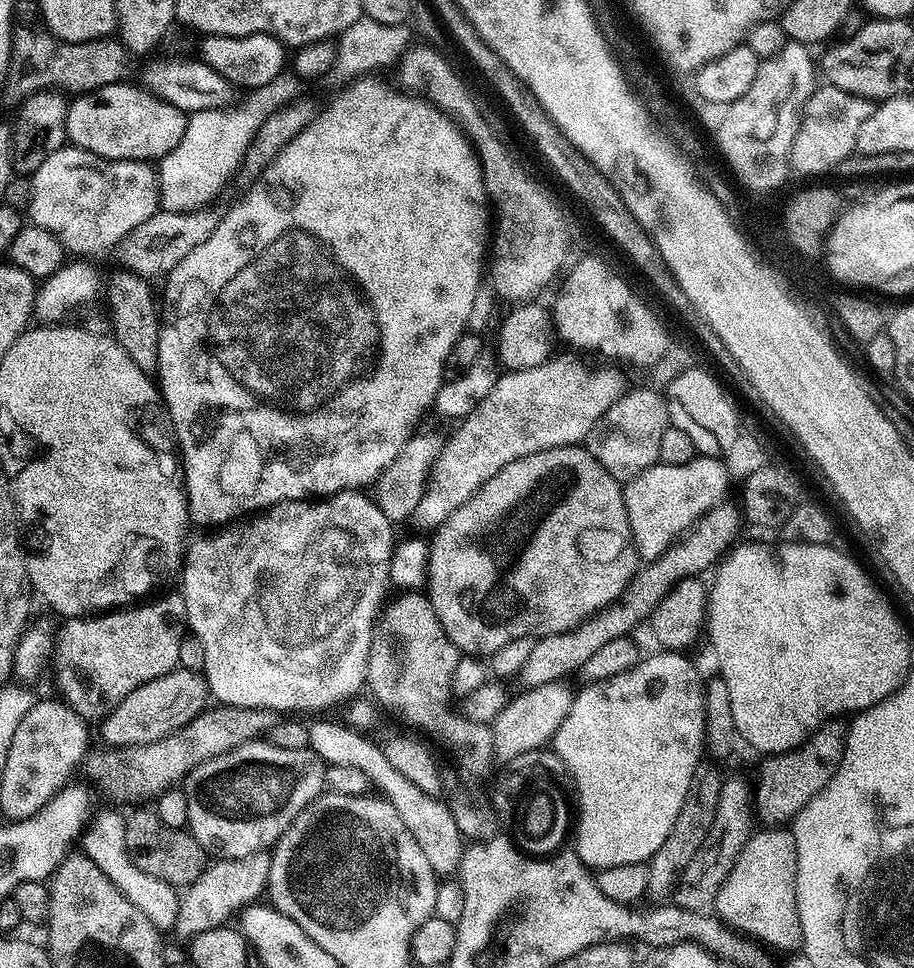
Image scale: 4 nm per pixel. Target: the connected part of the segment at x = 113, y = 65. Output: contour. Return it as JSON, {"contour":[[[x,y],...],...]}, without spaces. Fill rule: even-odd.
{"contour":[[[40,26],[37,28],[17,27],[12,33],[12,57],[8,63],[8,79],[2,84],[4,100],[8,104],[19,106],[23,104],[27,96],[33,96],[35,92],[59,90],[64,94],[69,94],[68,92],[79,94],[93,92],[95,88],[101,88],[107,84],[119,84],[127,77],[124,75],[128,72],[128,59],[130,59],[128,49],[116,38],[71,44],[65,40],[59,40],[51,32]]]}

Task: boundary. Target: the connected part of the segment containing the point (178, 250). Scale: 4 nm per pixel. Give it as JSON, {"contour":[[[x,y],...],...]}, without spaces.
{"contour":[[[157,210],[146,222],[142,222],[142,226],[134,226],[134,230],[130,230],[128,236],[123,236],[118,241],[114,249],[114,257],[121,269],[133,272],[135,276],[142,276],[145,280],[155,281],[155,276],[159,278],[167,277],[169,272],[174,270],[174,266],[178,266],[178,262],[182,262],[182,258],[186,258],[186,254],[190,254],[190,250],[194,250],[194,246],[202,246],[202,242],[206,242],[206,238],[210,238],[212,231],[216,229],[217,213],[212,210],[201,210],[198,212],[166,212]]]}

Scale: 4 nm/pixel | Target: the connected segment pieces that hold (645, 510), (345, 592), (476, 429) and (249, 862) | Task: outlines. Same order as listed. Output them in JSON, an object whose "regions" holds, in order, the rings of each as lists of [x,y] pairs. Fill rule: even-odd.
{"regions":[[[[697,455],[682,466],[655,463],[623,485],[626,514],[641,561],[651,562],[671,548],[701,516],[725,499],[728,472],[723,459]]],[[[349,490],[347,492],[336,492],[333,496],[327,498],[309,498],[307,500],[284,500],[281,504],[273,504],[271,508],[265,508],[255,514],[249,515],[247,518],[237,519],[235,522],[229,522],[223,526],[217,527],[213,536],[204,536],[201,540],[193,539],[187,545],[186,555],[184,557],[184,566],[182,569],[182,581],[184,580],[184,589],[182,595],[184,598],[184,605],[186,606],[186,624],[190,627],[191,635],[198,637],[202,642],[202,646],[206,646],[206,662],[204,663],[204,671],[202,673],[205,680],[208,682],[209,693],[213,697],[217,696],[217,701],[220,704],[229,704],[230,706],[238,706],[239,708],[268,708],[271,712],[277,714],[300,714],[296,712],[316,712],[312,714],[320,714],[323,708],[332,708],[335,704],[340,704],[343,700],[351,701],[359,688],[365,687],[368,679],[368,662],[365,659],[366,648],[362,643],[356,644],[352,648],[352,640],[348,635],[351,634],[352,628],[371,629],[375,625],[381,611],[382,605],[385,603],[386,595],[384,591],[390,588],[390,562],[392,561],[392,549],[394,547],[394,539],[392,540],[392,528],[394,528],[393,521],[386,518],[386,514],[382,514],[382,510],[378,510],[375,499],[371,495],[365,494],[360,490]]],[[[558,354],[538,367],[501,373],[492,392],[478,403],[469,415],[461,419],[457,425],[459,427],[441,445],[439,456],[432,464],[428,483],[417,508],[416,522],[422,528],[434,530],[458,506],[464,505],[482,484],[492,478],[498,470],[502,470],[502,467],[542,450],[581,445],[595,431],[597,422],[606,410],[624,395],[627,388],[626,380],[620,371],[612,368],[594,370],[574,354]]],[[[256,851],[242,859],[217,859],[205,868],[202,875],[190,884],[179,897],[176,907],[175,935],[191,938],[206,930],[223,927],[234,912],[257,901],[268,887],[270,862],[272,856],[269,851]]]]}

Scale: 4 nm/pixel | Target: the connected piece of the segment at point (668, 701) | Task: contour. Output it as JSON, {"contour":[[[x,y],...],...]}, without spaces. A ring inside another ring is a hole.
{"contour":[[[660,650],[657,656],[645,655],[630,670],[610,678],[606,682],[589,684],[581,687],[575,693],[570,714],[566,714],[566,722],[558,726],[554,737],[556,752],[560,755],[562,763],[568,767],[572,780],[576,783],[576,796],[580,799],[580,821],[575,821],[574,836],[576,832],[576,844],[574,850],[578,858],[589,870],[599,870],[610,866],[626,866],[627,864],[642,864],[651,860],[653,854],[666,842],[666,834],[674,826],[678,818],[678,810],[682,810],[682,802],[686,802],[686,794],[692,785],[692,779],[696,773],[696,767],[702,762],[706,749],[704,746],[704,686],[705,681],[700,680],[700,672],[687,660],[687,655],[676,650]]]}

